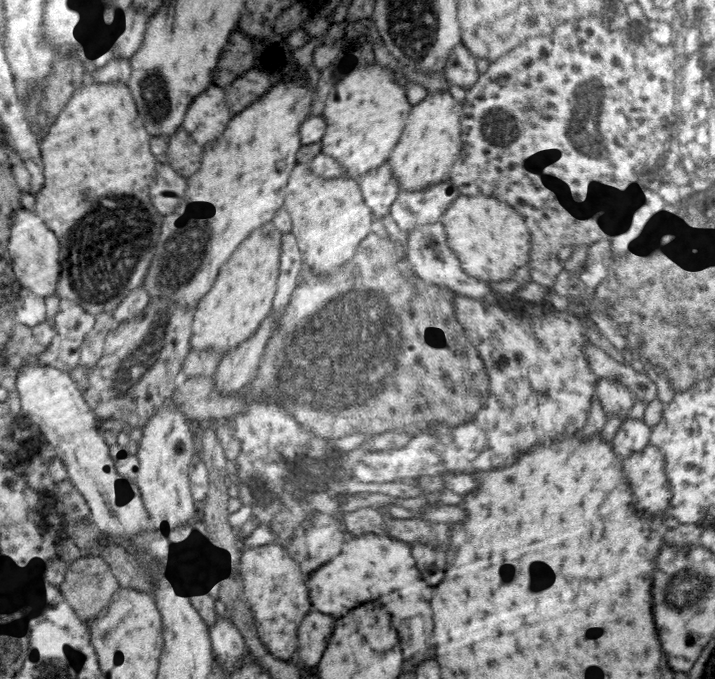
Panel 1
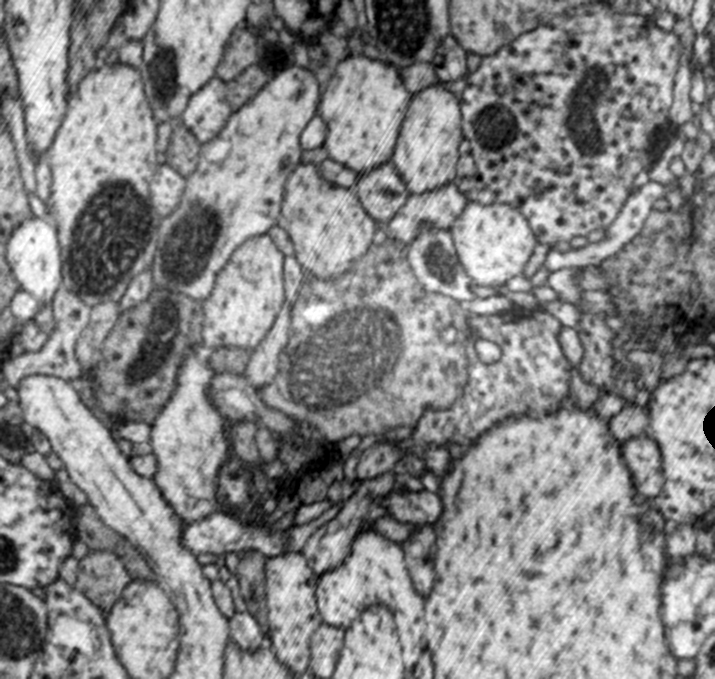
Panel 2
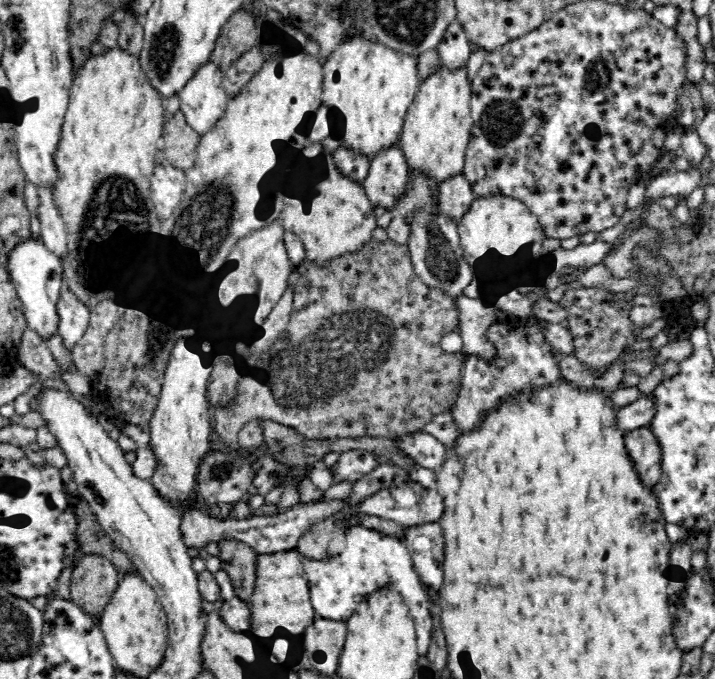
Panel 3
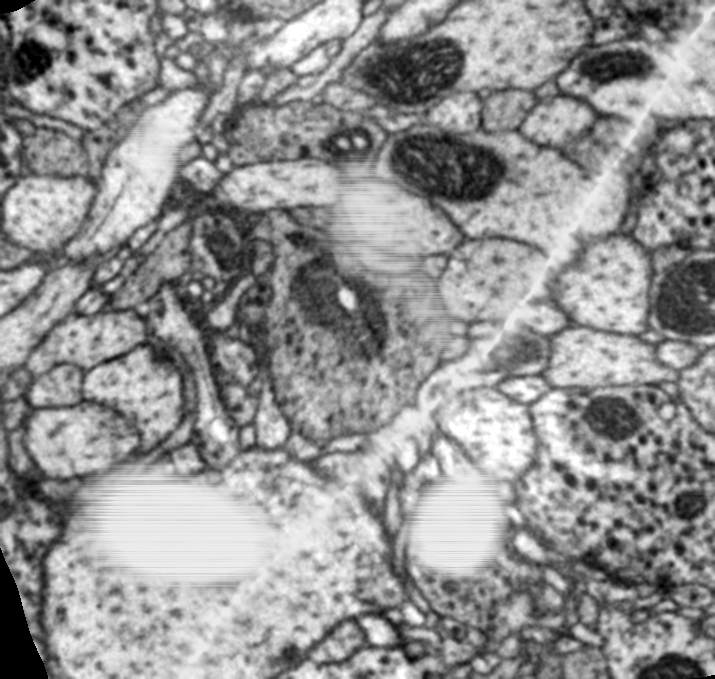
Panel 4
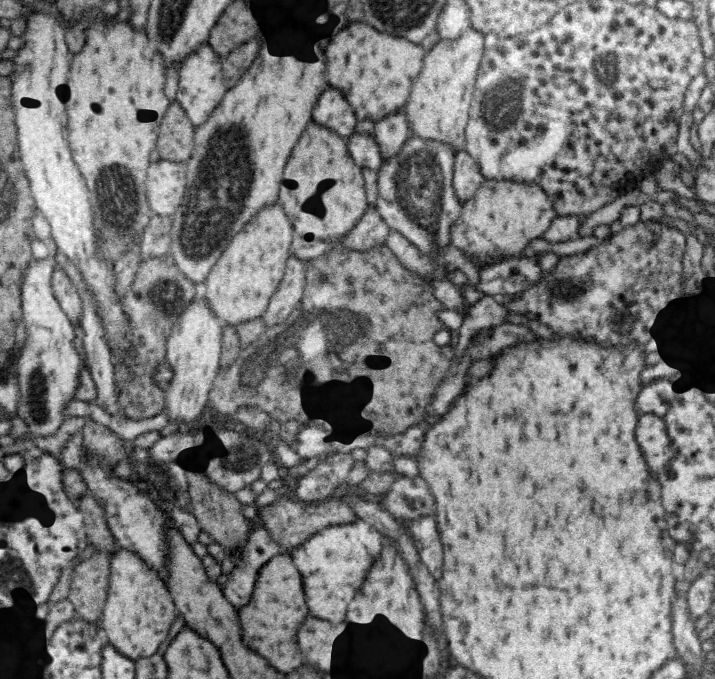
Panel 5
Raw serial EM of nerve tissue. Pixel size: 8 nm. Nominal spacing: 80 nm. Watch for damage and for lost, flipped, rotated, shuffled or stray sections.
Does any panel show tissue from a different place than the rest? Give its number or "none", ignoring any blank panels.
none

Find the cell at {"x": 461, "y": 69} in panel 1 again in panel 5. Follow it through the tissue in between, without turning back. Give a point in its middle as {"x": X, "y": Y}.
{"x": 454, "y": 20}

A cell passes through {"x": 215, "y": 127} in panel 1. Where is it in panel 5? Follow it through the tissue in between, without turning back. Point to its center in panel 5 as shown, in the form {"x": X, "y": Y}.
{"x": 201, "y": 84}

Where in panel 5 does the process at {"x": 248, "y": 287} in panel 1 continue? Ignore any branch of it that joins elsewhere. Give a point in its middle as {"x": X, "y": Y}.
{"x": 243, "y": 282}

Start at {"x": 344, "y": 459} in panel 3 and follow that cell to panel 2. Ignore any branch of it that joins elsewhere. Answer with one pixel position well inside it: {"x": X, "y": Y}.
{"x": 377, "y": 459}

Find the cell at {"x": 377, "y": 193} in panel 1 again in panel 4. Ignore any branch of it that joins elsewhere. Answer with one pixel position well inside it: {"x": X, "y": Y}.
{"x": 549, "y": 319}

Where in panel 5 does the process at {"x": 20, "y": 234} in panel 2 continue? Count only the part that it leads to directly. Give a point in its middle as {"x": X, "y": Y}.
{"x": 49, "y": 367}

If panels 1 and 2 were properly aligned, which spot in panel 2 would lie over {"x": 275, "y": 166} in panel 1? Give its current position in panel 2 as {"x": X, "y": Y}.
{"x": 272, "y": 175}

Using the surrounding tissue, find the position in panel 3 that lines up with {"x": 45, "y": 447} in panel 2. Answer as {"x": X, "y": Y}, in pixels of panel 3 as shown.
{"x": 51, "y": 452}

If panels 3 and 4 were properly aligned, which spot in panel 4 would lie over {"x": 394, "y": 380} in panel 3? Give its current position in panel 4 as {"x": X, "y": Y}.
{"x": 326, "y": 385}

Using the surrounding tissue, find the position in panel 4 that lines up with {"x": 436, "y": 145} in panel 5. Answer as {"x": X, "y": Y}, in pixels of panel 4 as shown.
{"x": 560, "y": 360}

